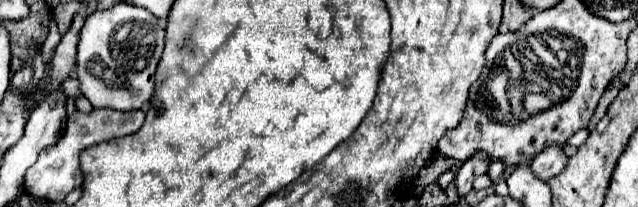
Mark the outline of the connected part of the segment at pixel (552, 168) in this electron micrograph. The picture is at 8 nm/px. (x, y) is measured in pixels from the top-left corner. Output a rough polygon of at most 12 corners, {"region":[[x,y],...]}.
{"region":[[547,146],[531,162],[535,176],[547,182],[567,166],[563,148]]}

